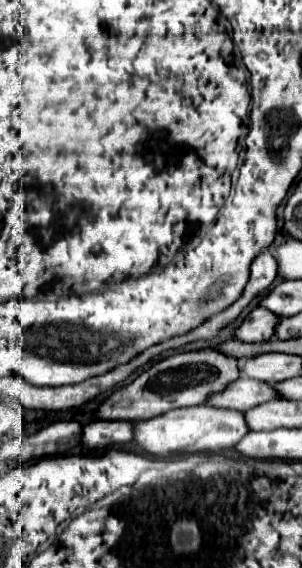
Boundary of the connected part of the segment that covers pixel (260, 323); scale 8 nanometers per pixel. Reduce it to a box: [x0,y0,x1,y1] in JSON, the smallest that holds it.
[236,306,280,342]

